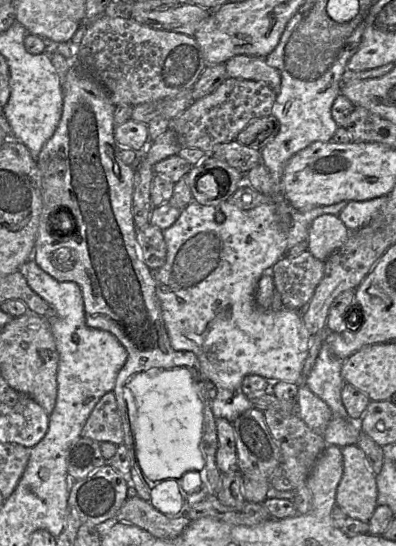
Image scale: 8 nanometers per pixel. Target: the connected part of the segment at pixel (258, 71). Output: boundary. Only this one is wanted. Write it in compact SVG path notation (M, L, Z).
M237 55L225 62L229 78L253 80L266 83L276 96L281 88L280 72L269 66L266 60L247 55Z

